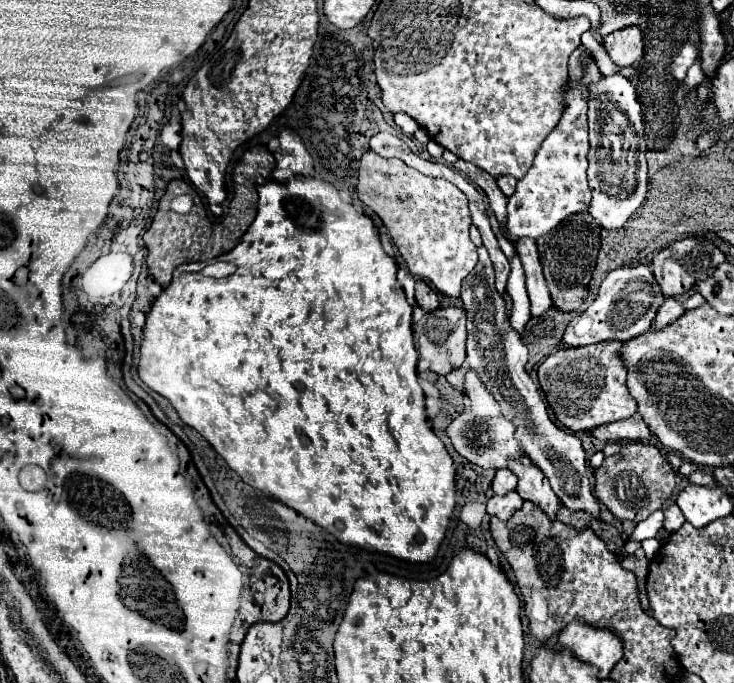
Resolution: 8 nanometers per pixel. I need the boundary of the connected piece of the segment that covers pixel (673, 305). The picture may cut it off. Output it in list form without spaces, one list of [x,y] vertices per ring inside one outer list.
[[[665,299],[665,303],[659,307],[659,311],[657,311],[657,317],[655,317],[655,321],[653,321],[653,327],[665,327],[665,325],[669,325],[669,323],[673,323],[679,315],[683,315],[685,313],[685,307],[683,307],[683,303],[681,303],[681,299]]]

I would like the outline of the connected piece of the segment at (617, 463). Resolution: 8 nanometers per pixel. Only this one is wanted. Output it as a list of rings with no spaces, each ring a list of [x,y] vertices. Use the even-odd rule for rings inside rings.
[[[627,443],[613,457],[607,457],[603,465],[595,471],[595,497],[605,503],[605,507],[617,519],[643,521],[653,511],[661,509],[671,497],[675,487],[675,471],[661,455],[661,451],[651,443]]]

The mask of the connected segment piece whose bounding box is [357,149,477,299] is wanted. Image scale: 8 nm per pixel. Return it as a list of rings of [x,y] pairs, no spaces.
[[[371,149],[363,153],[359,163],[357,193],[383,219],[409,271],[425,277],[439,293],[457,299],[463,279],[477,263],[477,247],[469,237],[471,215],[467,197],[447,179],[421,175],[401,159],[383,159]]]

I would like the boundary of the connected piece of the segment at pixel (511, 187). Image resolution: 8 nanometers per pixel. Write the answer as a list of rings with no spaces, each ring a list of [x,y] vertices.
[[[501,175],[501,177],[497,177],[497,183],[499,183],[501,191],[503,191],[507,197],[515,193],[515,183],[517,183],[515,177],[511,177],[511,175]]]

